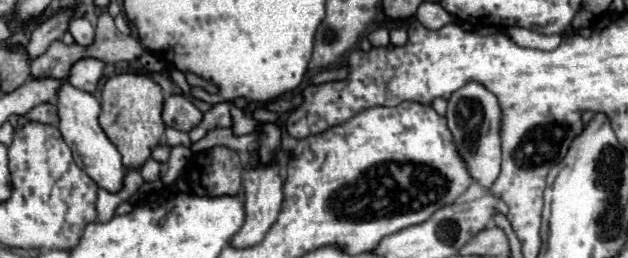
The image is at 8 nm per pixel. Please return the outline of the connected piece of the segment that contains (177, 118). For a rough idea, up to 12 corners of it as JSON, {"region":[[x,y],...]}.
{"region":[[184,95],[164,101],[166,127],[190,131],[202,113]]}

